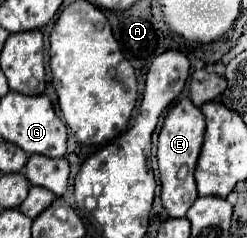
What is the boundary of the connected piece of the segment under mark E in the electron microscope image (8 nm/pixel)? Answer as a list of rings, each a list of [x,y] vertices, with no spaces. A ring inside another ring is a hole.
[[[182,98],[176,106],[172,106],[164,118],[162,130],[158,134],[158,172],[162,182],[162,204],[168,210],[172,218],[184,216],[188,208],[198,198],[198,192],[194,190],[194,170],[196,160],[200,156],[204,140],[204,114],[200,108],[196,108],[190,98]]]

